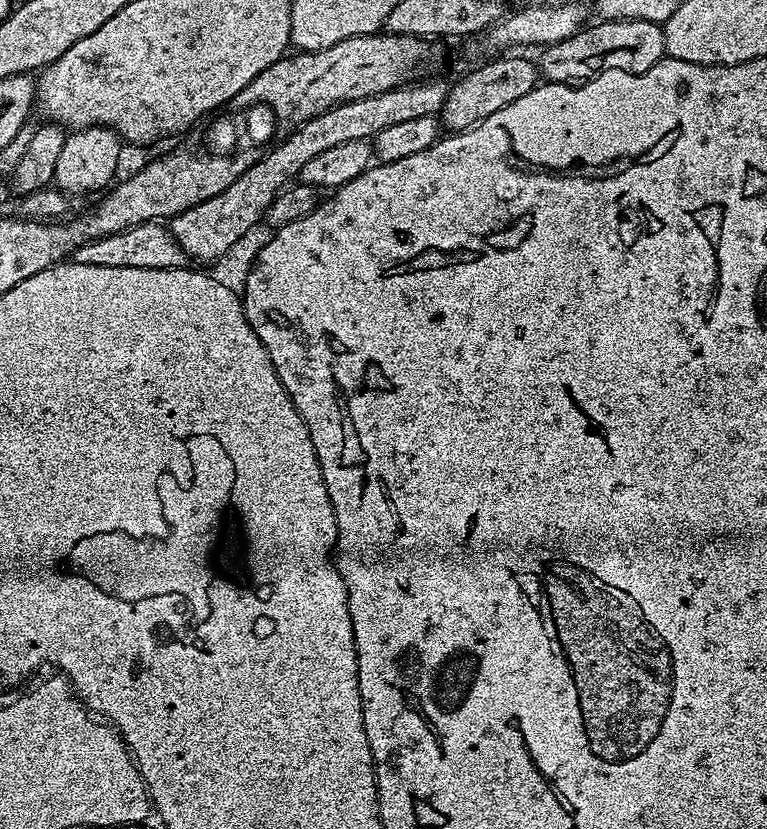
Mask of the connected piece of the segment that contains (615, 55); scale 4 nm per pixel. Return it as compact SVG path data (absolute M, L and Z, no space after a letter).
M596 22L585 26L570 38L554 42L538 56L540 75L549 84L587 82L599 72L622 70L626 74L642 74L665 59L664 30L654 22Z

